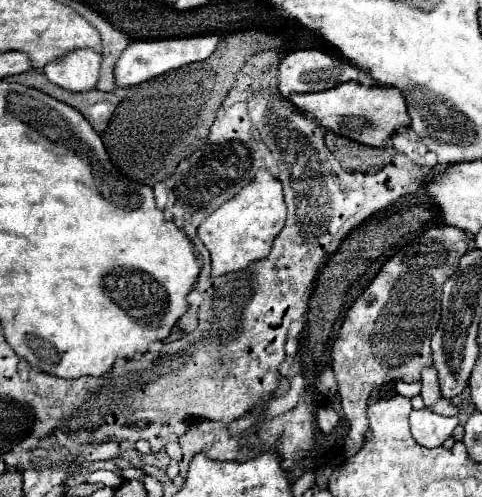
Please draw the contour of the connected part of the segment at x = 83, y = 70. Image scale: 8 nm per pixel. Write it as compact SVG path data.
M78 49L46 63L42 71L54 85L64 87L66 91L80 93L96 87L100 61L100 53L92 49Z

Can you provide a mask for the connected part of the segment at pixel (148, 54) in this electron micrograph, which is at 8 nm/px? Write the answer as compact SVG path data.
M204 35L204 37L188 37L188 39L162 39L162 41L134 41L130 43L120 59L114 65L114 81L116 87L120 89L128 89L134 87L142 81L154 79L166 71L178 69L182 65L188 63L196 63L196 61L204 61L212 55L212 51L218 45L218 37L216 35Z

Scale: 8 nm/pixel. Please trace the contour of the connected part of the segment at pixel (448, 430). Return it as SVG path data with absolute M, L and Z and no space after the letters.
M412 409L410 413L410 429L412 437L418 445L434 449L440 447L448 437L452 437L454 427L458 425L458 417L444 417L436 415L430 409Z

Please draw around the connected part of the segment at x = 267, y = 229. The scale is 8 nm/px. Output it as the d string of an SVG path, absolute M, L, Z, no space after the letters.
M260 169L238 195L220 205L198 227L198 237L202 239L212 257L212 277L244 269L248 263L264 259L270 253L272 241L282 231L284 223L286 203L282 183L268 169Z

